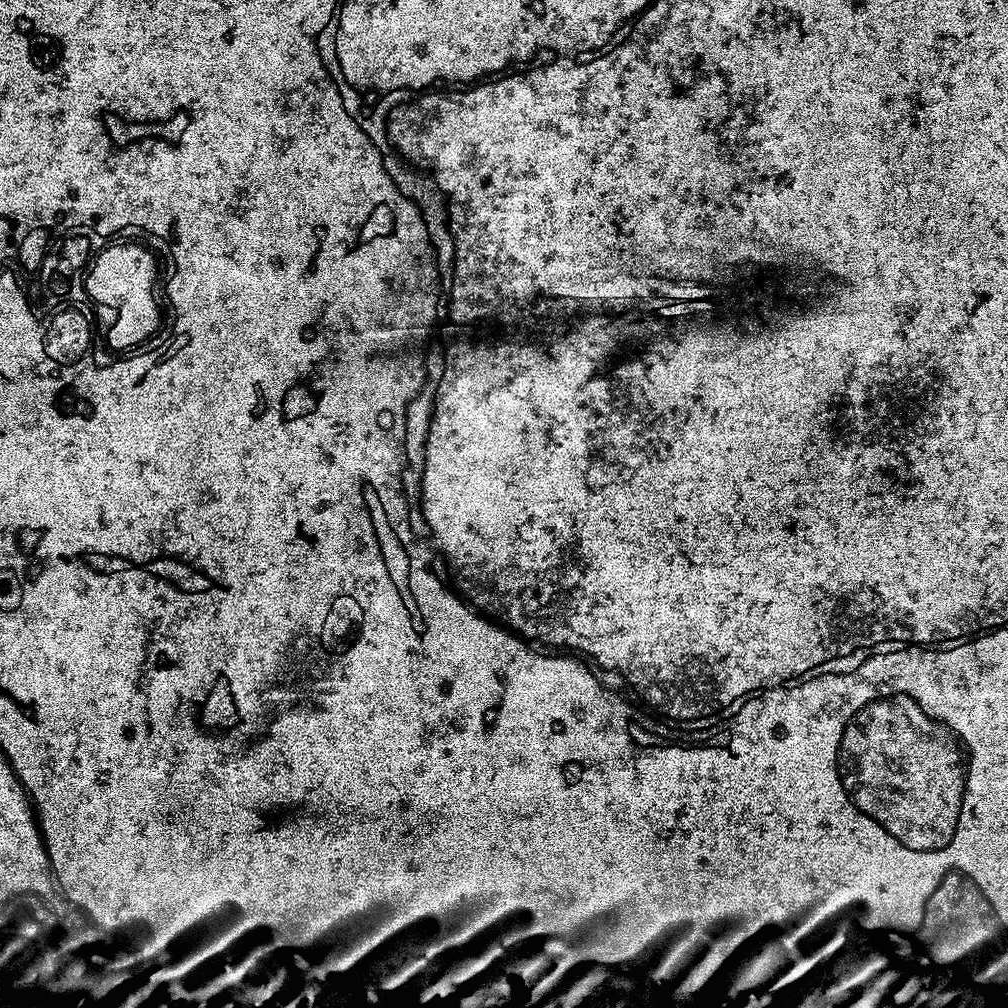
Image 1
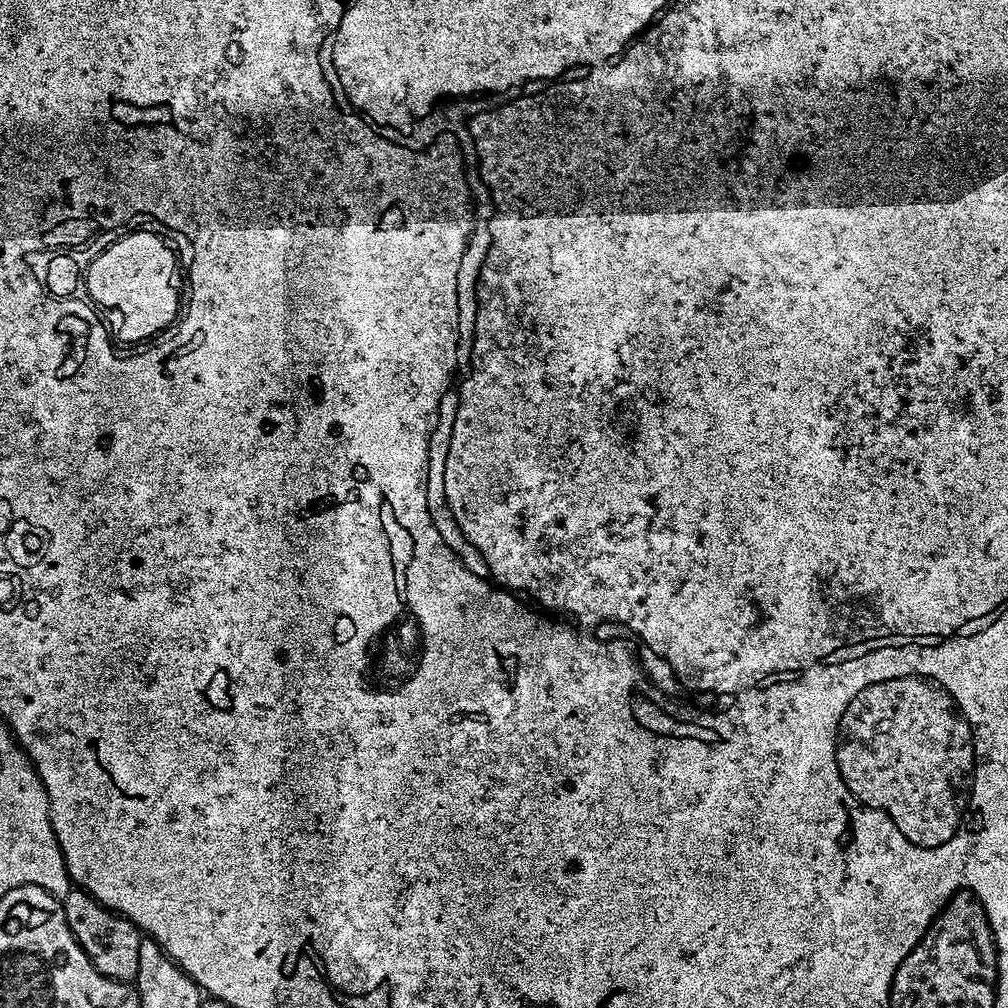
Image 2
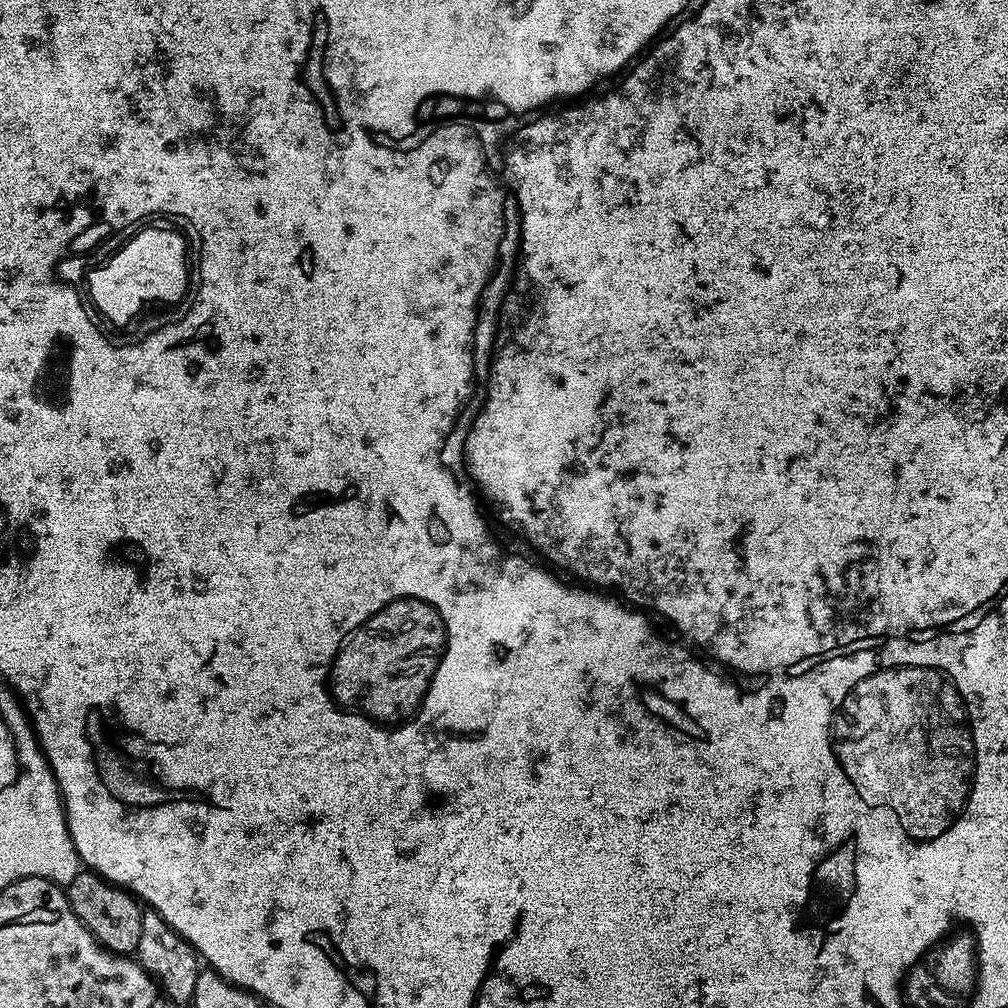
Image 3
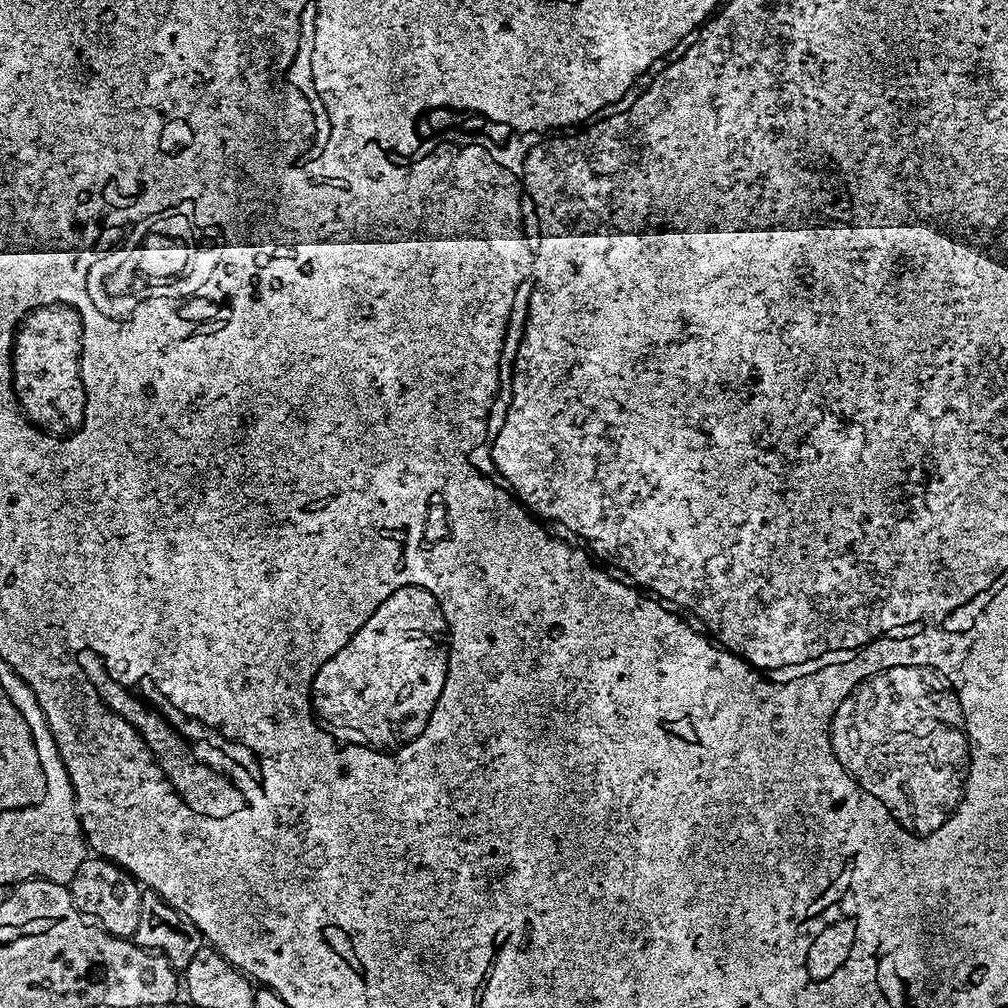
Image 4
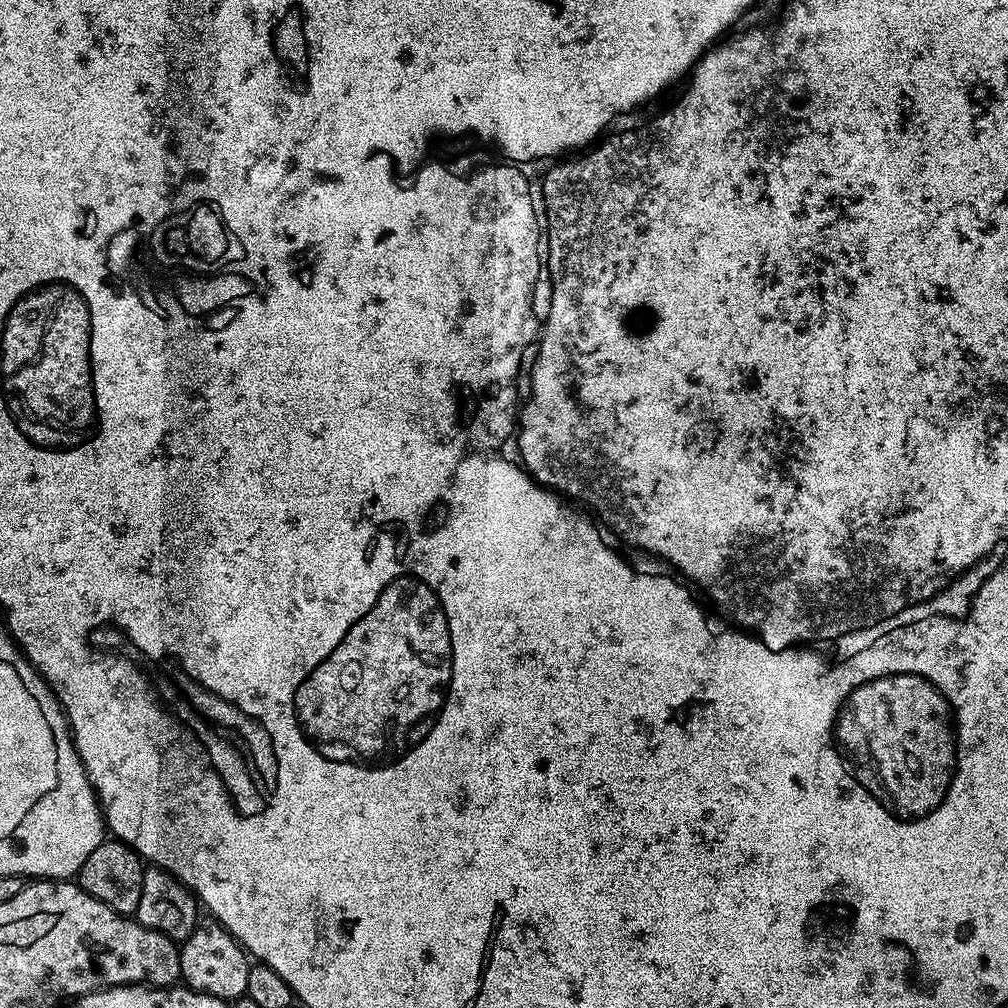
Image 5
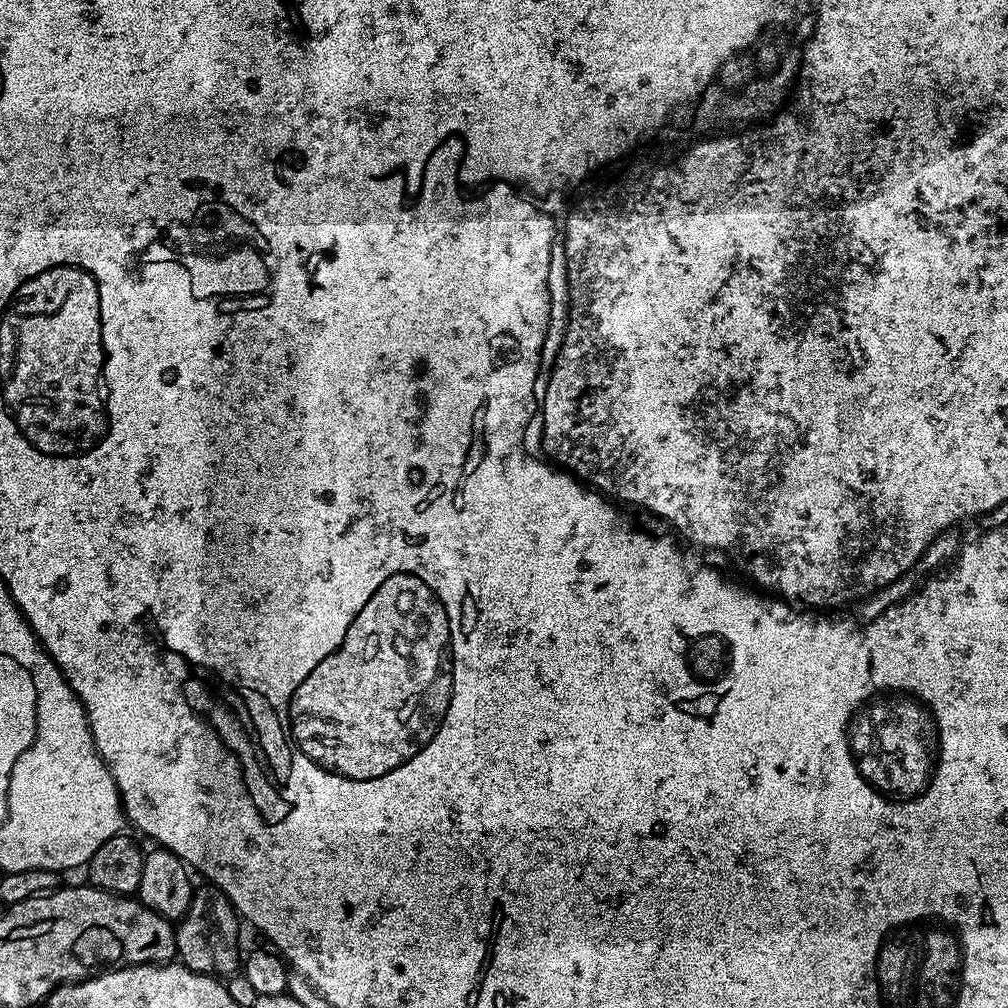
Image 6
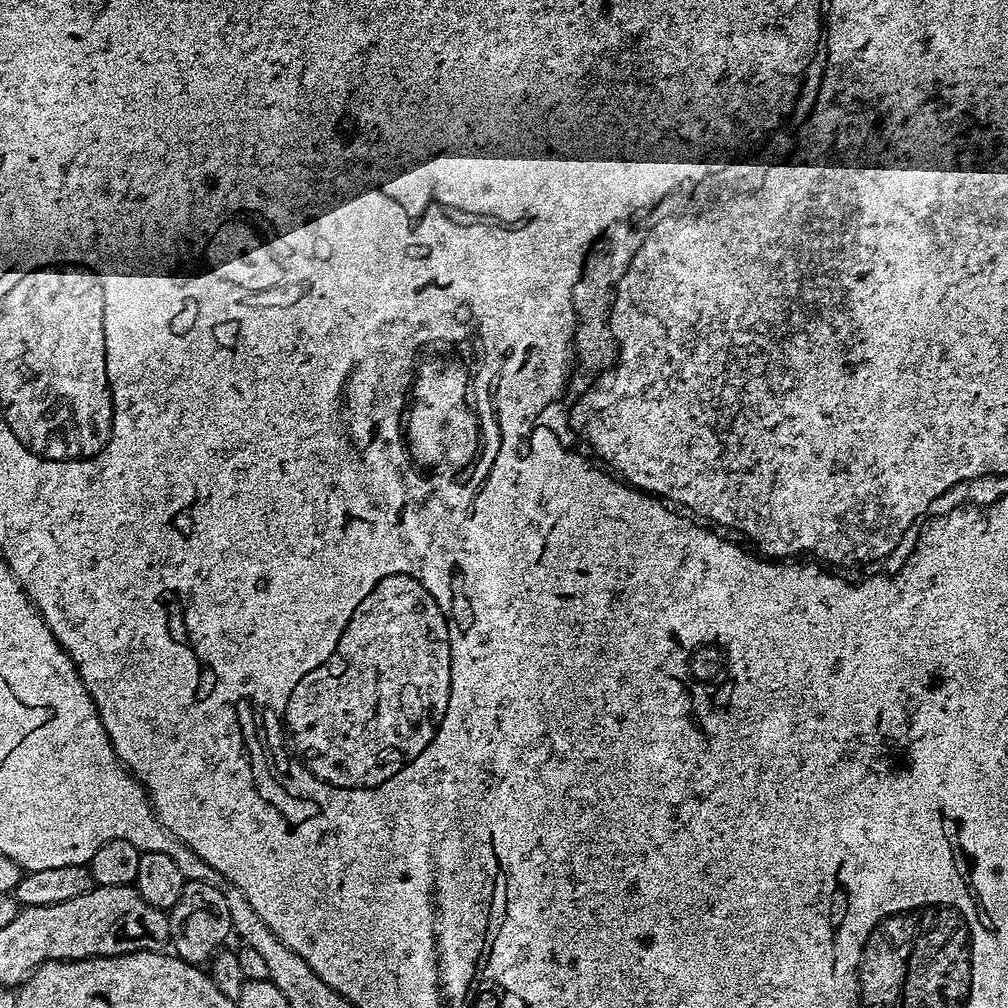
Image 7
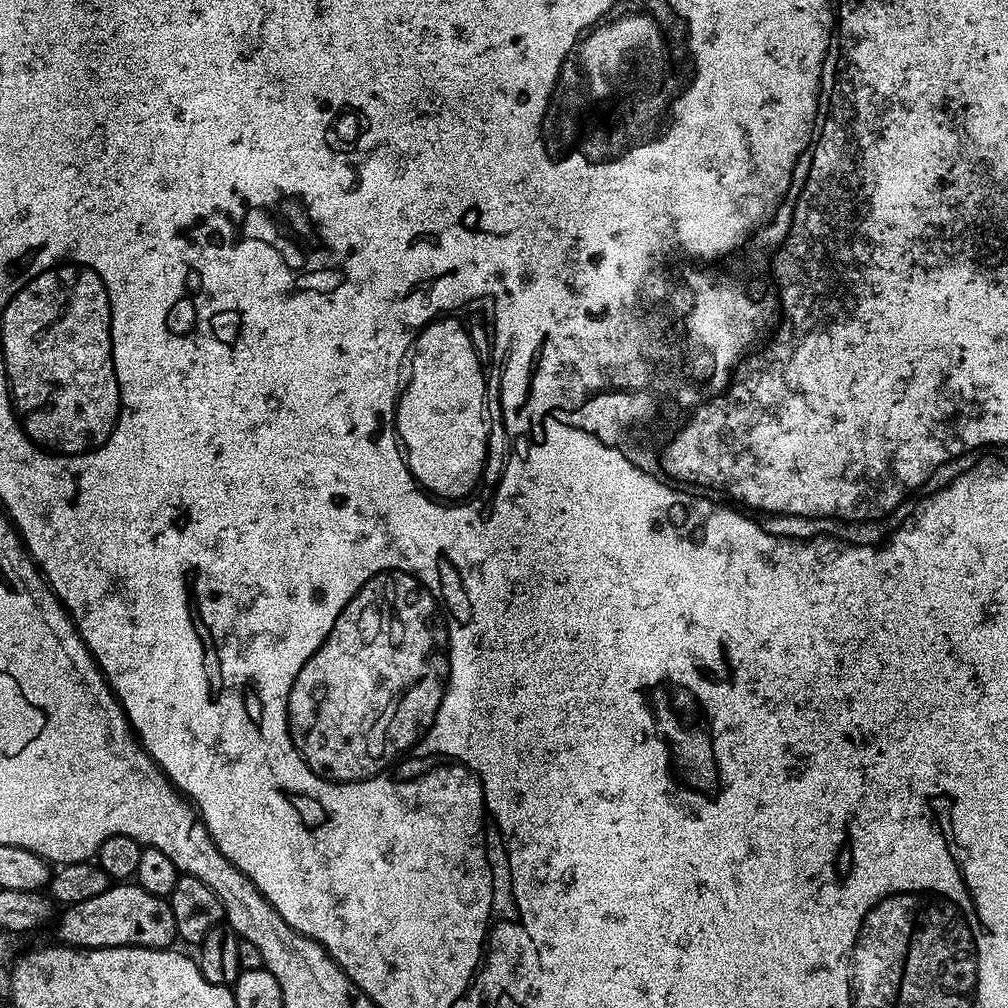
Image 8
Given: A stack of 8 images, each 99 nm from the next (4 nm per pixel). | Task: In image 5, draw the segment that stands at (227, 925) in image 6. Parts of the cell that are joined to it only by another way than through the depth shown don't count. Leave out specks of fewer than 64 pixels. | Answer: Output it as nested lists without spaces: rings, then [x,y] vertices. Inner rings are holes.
[[[215,922],[197,923],[195,930],[179,945],[180,980],[195,992],[205,992],[219,1000],[235,1002],[248,990],[250,957],[240,943]]]

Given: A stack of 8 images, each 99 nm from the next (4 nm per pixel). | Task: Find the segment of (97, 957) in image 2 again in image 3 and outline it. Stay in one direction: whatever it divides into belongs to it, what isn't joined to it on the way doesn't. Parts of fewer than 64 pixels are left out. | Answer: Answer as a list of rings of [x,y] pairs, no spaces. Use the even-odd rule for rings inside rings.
[[[81,870],[66,885],[68,901],[74,914],[86,926],[86,930],[104,947],[107,952],[116,952],[119,956],[132,956],[138,950],[138,938],[142,938],[141,901],[137,900],[127,888],[103,880],[97,872]]]

